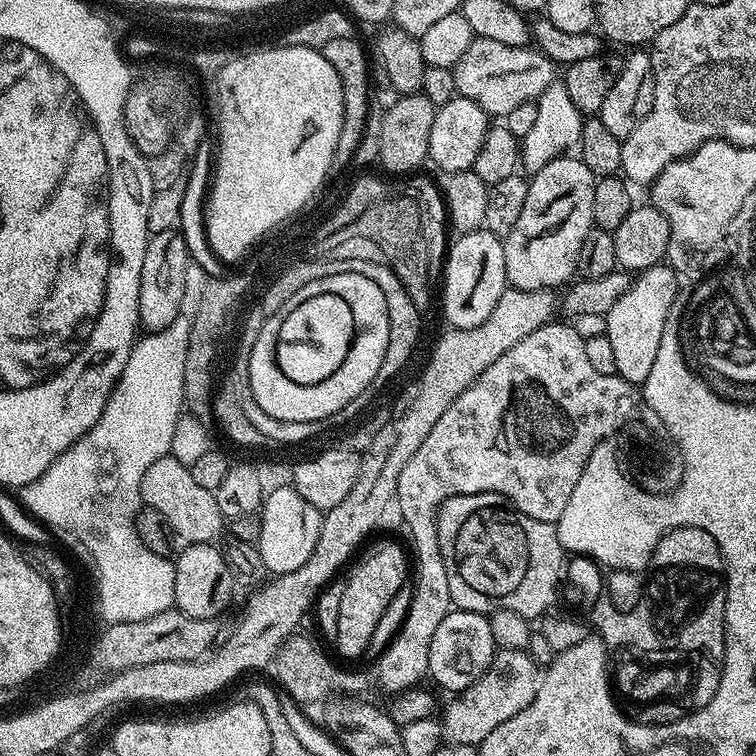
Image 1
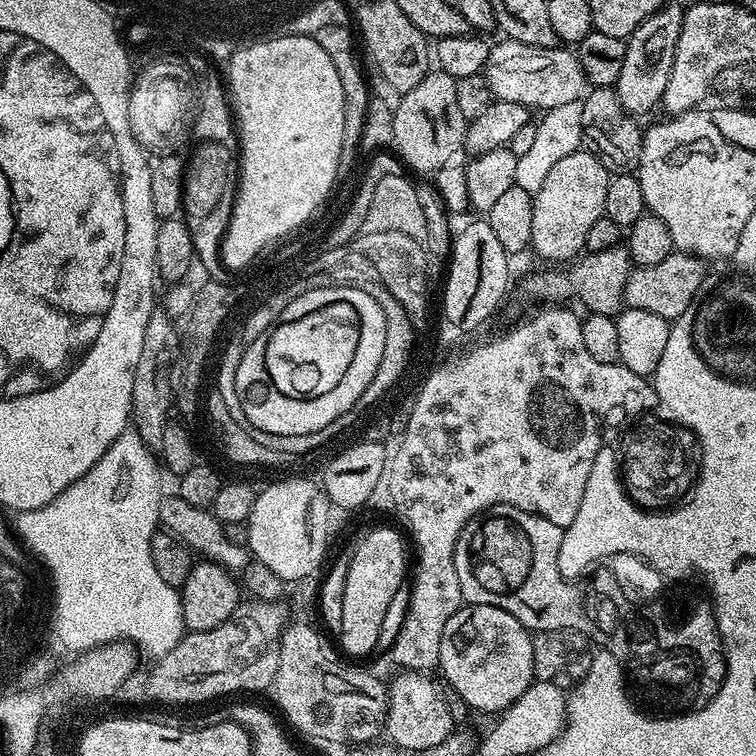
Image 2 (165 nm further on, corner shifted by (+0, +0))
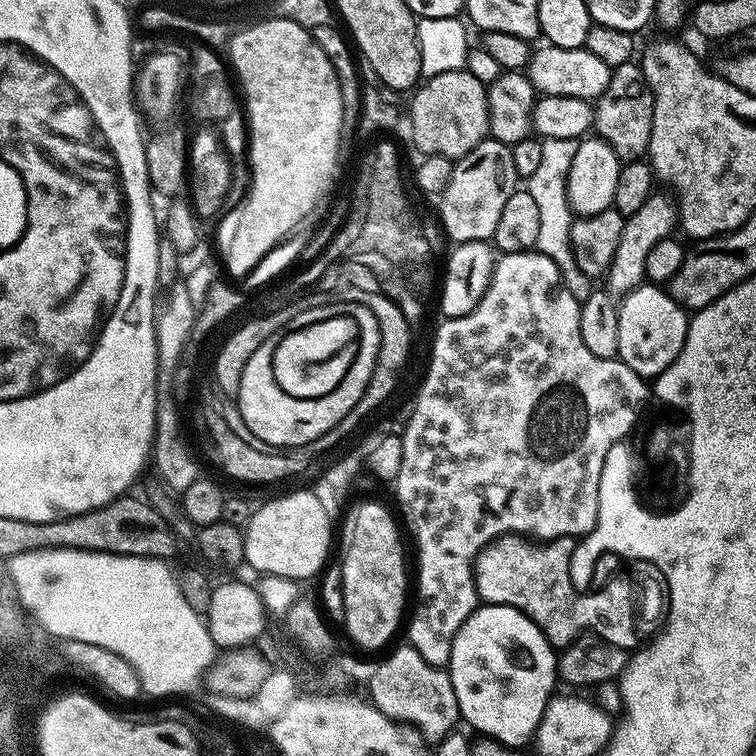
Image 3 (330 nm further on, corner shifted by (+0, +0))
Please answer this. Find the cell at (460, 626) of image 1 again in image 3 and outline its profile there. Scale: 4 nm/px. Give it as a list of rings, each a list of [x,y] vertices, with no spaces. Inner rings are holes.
[[[481,603],[462,622],[446,669],[463,723],[477,728],[481,737],[523,749],[535,737],[542,714],[557,691],[557,659],[557,649],[526,614],[510,606]]]

